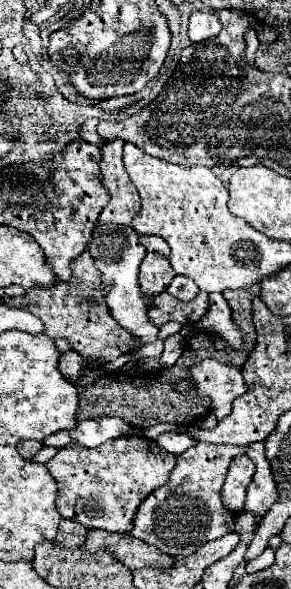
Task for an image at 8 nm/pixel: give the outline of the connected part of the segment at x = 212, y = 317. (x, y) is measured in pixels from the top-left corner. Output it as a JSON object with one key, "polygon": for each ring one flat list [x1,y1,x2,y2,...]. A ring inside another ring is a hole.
{"polygon":[[209,294,209,310,207,314,197,322,197,328,203,332,221,334,233,348,241,348,243,338,237,326,231,320,231,308,223,294]]}

